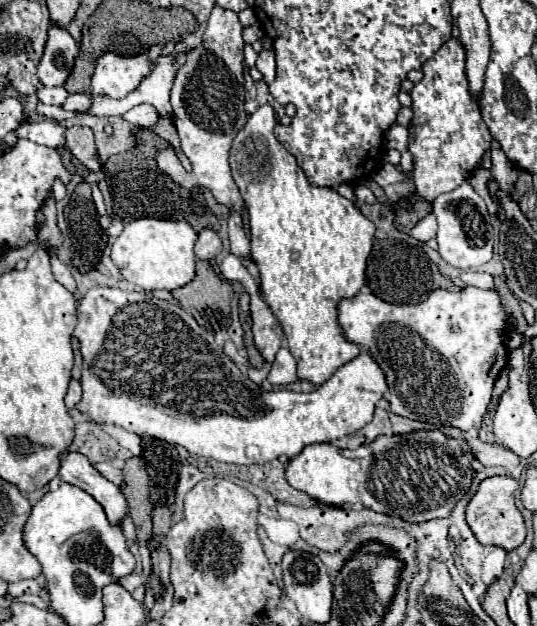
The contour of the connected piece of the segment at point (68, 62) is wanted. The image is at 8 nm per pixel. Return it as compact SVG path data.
M52 24L48 30L48 42L44 56L38 64L38 78L44 86L64 86L68 74L74 68L74 58L80 48L66 28Z

